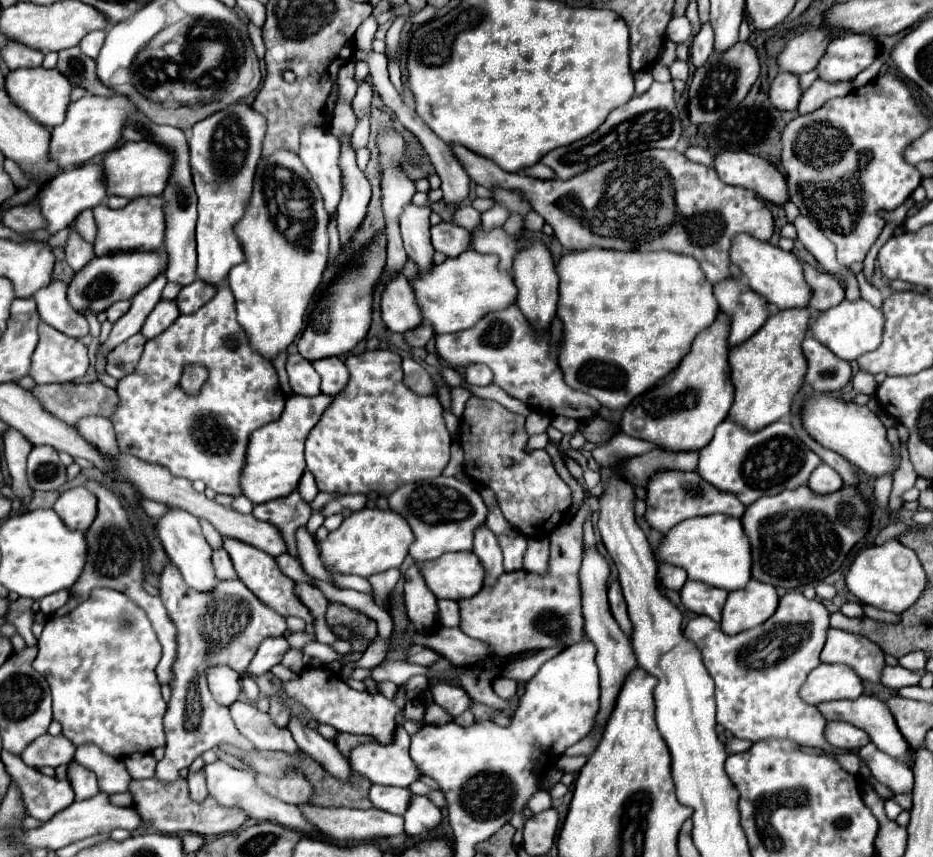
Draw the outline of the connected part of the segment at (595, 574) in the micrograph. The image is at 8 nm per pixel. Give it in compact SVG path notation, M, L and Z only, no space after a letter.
M597 550L585 552L581 572L579 572L579 582L581 582L581 592L583 592L583 618L585 618L585 632L597 648L595 662L599 666L599 676L601 676L601 706L599 706L599 712L595 718L595 728L607 724L607 720L613 712L615 700L623 688L625 678L637 668L637 658L635 658L631 640L619 628L619 624L615 622L615 618L611 616L611 610L609 610L607 578L609 578L609 564L605 562L605 558Z

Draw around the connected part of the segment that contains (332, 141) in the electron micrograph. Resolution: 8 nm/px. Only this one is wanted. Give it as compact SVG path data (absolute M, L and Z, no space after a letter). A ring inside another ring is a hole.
M315 126L303 128L299 158L309 170L315 184L319 186L329 216L337 212L337 204L343 194L339 154L341 154L341 144L329 130Z

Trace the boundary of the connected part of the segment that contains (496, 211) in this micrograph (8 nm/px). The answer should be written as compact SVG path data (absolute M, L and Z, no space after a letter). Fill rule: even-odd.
M495 204L491 210L483 212L481 222L483 222L485 230L491 230L491 228L495 228L495 226L501 226L501 224L503 224L507 218L509 218L509 212L507 212L503 206Z

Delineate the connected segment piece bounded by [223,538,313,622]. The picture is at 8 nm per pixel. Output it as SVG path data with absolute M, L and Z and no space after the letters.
M227 540L223 542L223 548L229 552L235 570L241 578L241 582L259 598L263 600L267 606L271 606L273 610L277 610L281 616L299 616L305 622L313 622L309 610L299 602L299 598L293 594L293 582L291 578L287 578L275 564L273 556L267 556L265 552L259 552L257 548L251 548L249 544L239 544L239 540Z

